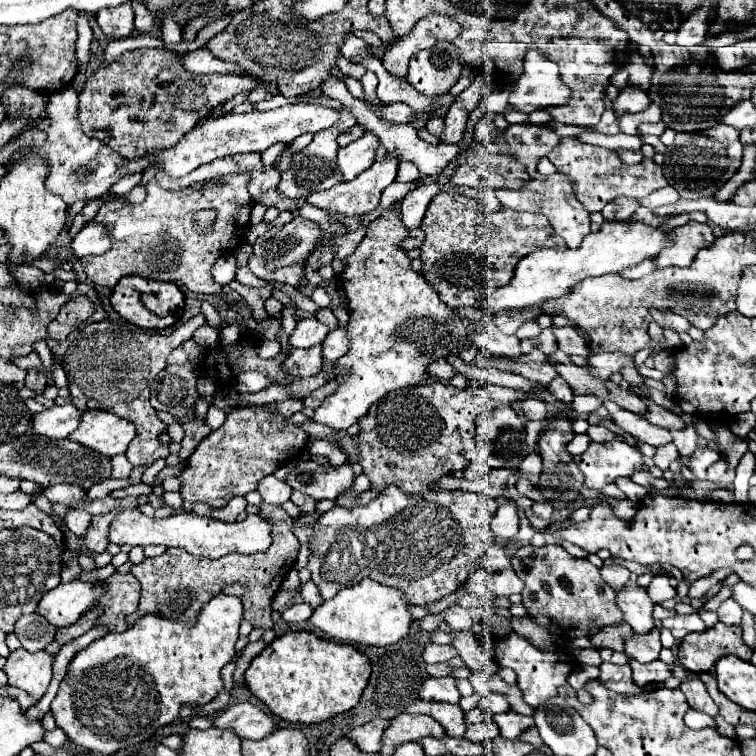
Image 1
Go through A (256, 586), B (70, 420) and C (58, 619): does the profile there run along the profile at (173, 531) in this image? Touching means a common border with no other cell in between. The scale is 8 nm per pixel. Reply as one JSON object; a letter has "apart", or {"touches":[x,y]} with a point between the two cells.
{"A":{"touches":[232,552]},"B":"apart","C":"apart"}

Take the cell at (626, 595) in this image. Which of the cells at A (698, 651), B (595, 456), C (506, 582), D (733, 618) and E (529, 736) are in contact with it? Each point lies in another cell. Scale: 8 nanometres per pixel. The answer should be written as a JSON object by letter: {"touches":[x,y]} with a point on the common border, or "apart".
{"A":"apart","B":"apart","C":"apart","D":"apart","E":"apart"}

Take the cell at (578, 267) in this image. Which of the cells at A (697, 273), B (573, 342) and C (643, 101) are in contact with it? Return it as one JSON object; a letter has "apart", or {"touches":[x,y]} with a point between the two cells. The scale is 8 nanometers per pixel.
{"A":{"touches":[577,285]},"B":"apart","C":"apart"}

